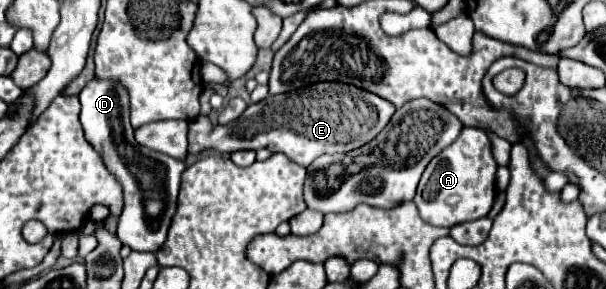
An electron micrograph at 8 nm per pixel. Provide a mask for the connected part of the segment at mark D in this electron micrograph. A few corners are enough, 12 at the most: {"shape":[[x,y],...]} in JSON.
{"shape":[[128,91],[78,97],[88,141],[124,185],[116,235],[156,253],[186,161],[136,145]]}

